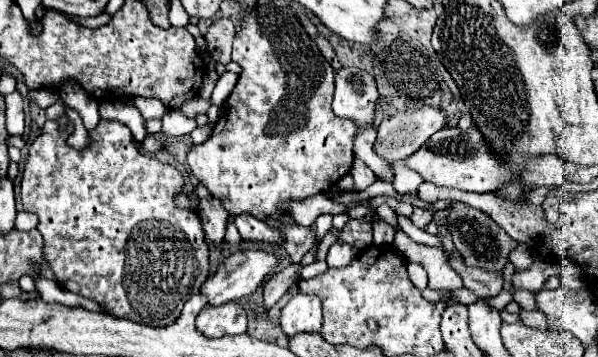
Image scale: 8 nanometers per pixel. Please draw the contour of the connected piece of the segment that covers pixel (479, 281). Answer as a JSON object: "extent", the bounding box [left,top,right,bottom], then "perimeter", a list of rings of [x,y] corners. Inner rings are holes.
{"extent":[453,254,503,298],"perimeter":[[[455,254],[453,268],[463,278],[465,288],[469,288],[471,292],[475,292],[481,298],[497,296],[501,292],[501,288],[503,288],[501,286],[503,284],[503,276],[501,274],[485,272],[485,270],[479,270],[479,268],[469,268],[469,266],[465,266],[465,262],[461,262],[459,254]]]}

